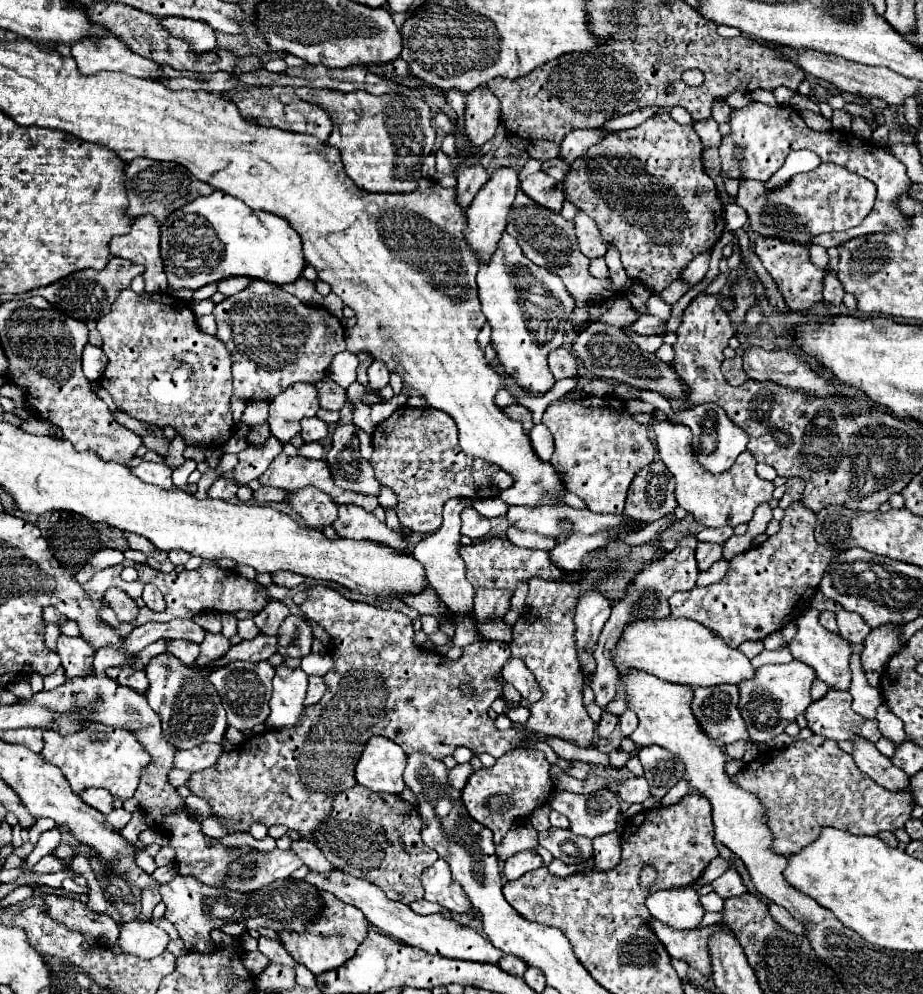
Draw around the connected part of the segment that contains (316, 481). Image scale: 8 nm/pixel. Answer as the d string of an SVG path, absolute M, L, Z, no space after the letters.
M278 454L274 462L270 462L266 474L262 474L260 482L264 486L274 486L274 488L284 488L288 490L288 484L312 484L326 492L334 502L342 504L358 504L364 510L374 510L378 506L376 496L366 496L366 494L354 494L348 490L342 490L334 486L334 480L330 478L330 468L324 460L310 460L302 456L286 456Z

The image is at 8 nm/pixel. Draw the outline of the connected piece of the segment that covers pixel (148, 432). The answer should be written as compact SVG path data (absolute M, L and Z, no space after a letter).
M116 412L114 418L116 418L122 426L126 426L128 430L136 432L138 436L142 436L144 446L146 446L148 450L154 450L154 452L158 452L158 454L162 454L162 456L168 454L170 440L164 436L162 428L158 428L158 426L146 426L144 422L138 422L136 418L130 418L126 412Z

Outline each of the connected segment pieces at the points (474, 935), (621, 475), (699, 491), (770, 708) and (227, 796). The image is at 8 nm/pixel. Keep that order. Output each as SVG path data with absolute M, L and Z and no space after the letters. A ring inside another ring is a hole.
M332 870L330 874L316 874L310 872L306 876L306 882L310 882L312 886L326 890L330 894L334 894L338 900L356 906L358 910L362 910L362 914L366 914L366 920L386 932L390 932L392 936L400 938L402 942L410 944L410 946L418 946L430 954L440 954L446 958L456 958L456 960L474 960L474 962L488 962L488 964L498 964L502 958L502 952L496 950L484 936L480 936L476 930L456 922L456 920L448 920L442 914L428 914L422 916L418 912L414 912L408 904L402 902L394 902L390 898L386 898L386 894L382 894L382 890L378 890L378 886L374 886L372 882L366 880L358 880L346 872L340 870Z
M560 398L548 404L542 422L550 428L554 442L556 442L556 450L550 458L550 464L558 470L558 474L564 480L564 486L580 496L586 506L592 512L598 514L616 514L622 516L624 510L624 502L626 502L626 490L634 478L634 474L638 470L642 470L646 464L654 462L656 458L656 448L652 444L652 440L648 438L648 428L638 424L628 412L622 400L618 398L580 398L580 400L572 400L572 398Z
M650 414L650 428L656 436L656 446L660 460L668 466L668 470L676 478L676 500L678 506L684 508L688 514L694 516L694 520L702 526L714 528L714 526L738 526L742 522L750 522L754 516L754 510L762 504L772 500L774 482L766 482L758 478L756 474L756 458L746 450L742 452L734 466L722 474L710 474L706 472L694 458L692 450L682 446L682 440L690 440L690 428L682 426L682 422L674 422L672 418L658 418L658 414Z
M792 660L790 664L766 664L756 670L756 678L742 682L738 710L746 722L746 732L752 742L768 742L774 736L782 734L784 728L794 722L798 714L802 714L810 700L810 684L816 678L810 666Z
M324 584L312 586L310 592L310 598L300 606L300 610L306 614L306 618L322 624L322 628L332 636L334 648L334 668L324 676L326 694L318 704L306 708L304 724L300 728L294 726L254 734L232 752L224 752L212 768L194 772L188 780L188 788L196 796L206 798L212 804L216 816L228 820L228 826L232 828L230 832L248 830L252 822L260 820L266 826L284 824L290 830L296 830L302 838L310 840L314 836L314 830L318 830L318 826L326 820L326 814L330 814L334 794L338 794L338 790L356 786L354 768L370 736L384 734L402 746L406 754L426 752L436 760L450 756L456 746L466 746L474 754L488 752L494 758L500 758L506 750L520 748L522 740L530 738L512 728L510 732L500 732L488 718L490 704L502 694L502 686L494 680L492 674L502 670L502 666L508 662L508 644L488 640L474 642L464 648L460 660L452 662L432 648L416 646L412 642L412 622L402 612L382 610L366 602L348 600L336 588ZM462 684L470 684L474 692L466 696L460 688Z

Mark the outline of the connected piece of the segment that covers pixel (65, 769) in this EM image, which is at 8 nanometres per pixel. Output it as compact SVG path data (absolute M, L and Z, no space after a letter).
M84 724L82 730L72 732L72 734L58 734L56 730L46 730L44 732L44 748L40 756L58 766L62 774L66 776L70 788L80 794L82 790L90 786L98 786L104 782L102 788L106 788L112 796L120 800L128 800L134 796L134 790L138 786L140 770L150 762L150 756L146 750L142 750L140 742L134 738L132 732L120 730L114 726L106 724Z

